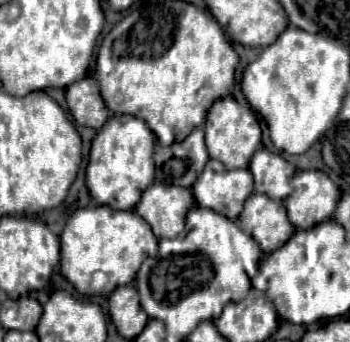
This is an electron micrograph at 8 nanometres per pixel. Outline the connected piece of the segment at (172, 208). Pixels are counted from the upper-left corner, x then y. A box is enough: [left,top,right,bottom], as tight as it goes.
[135,183,195,239]

